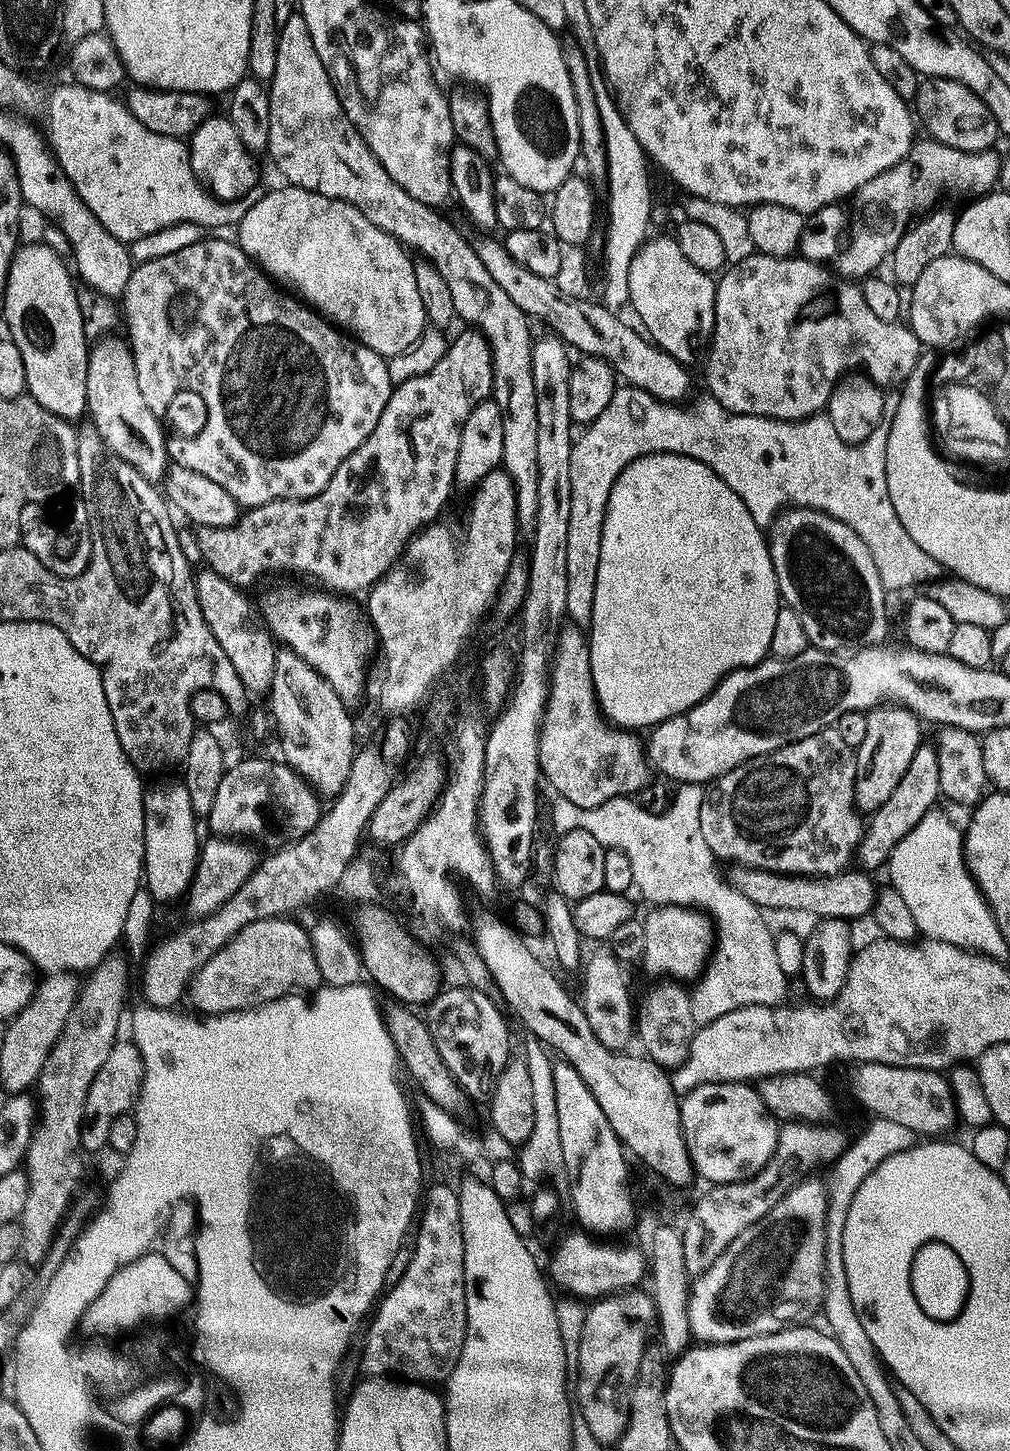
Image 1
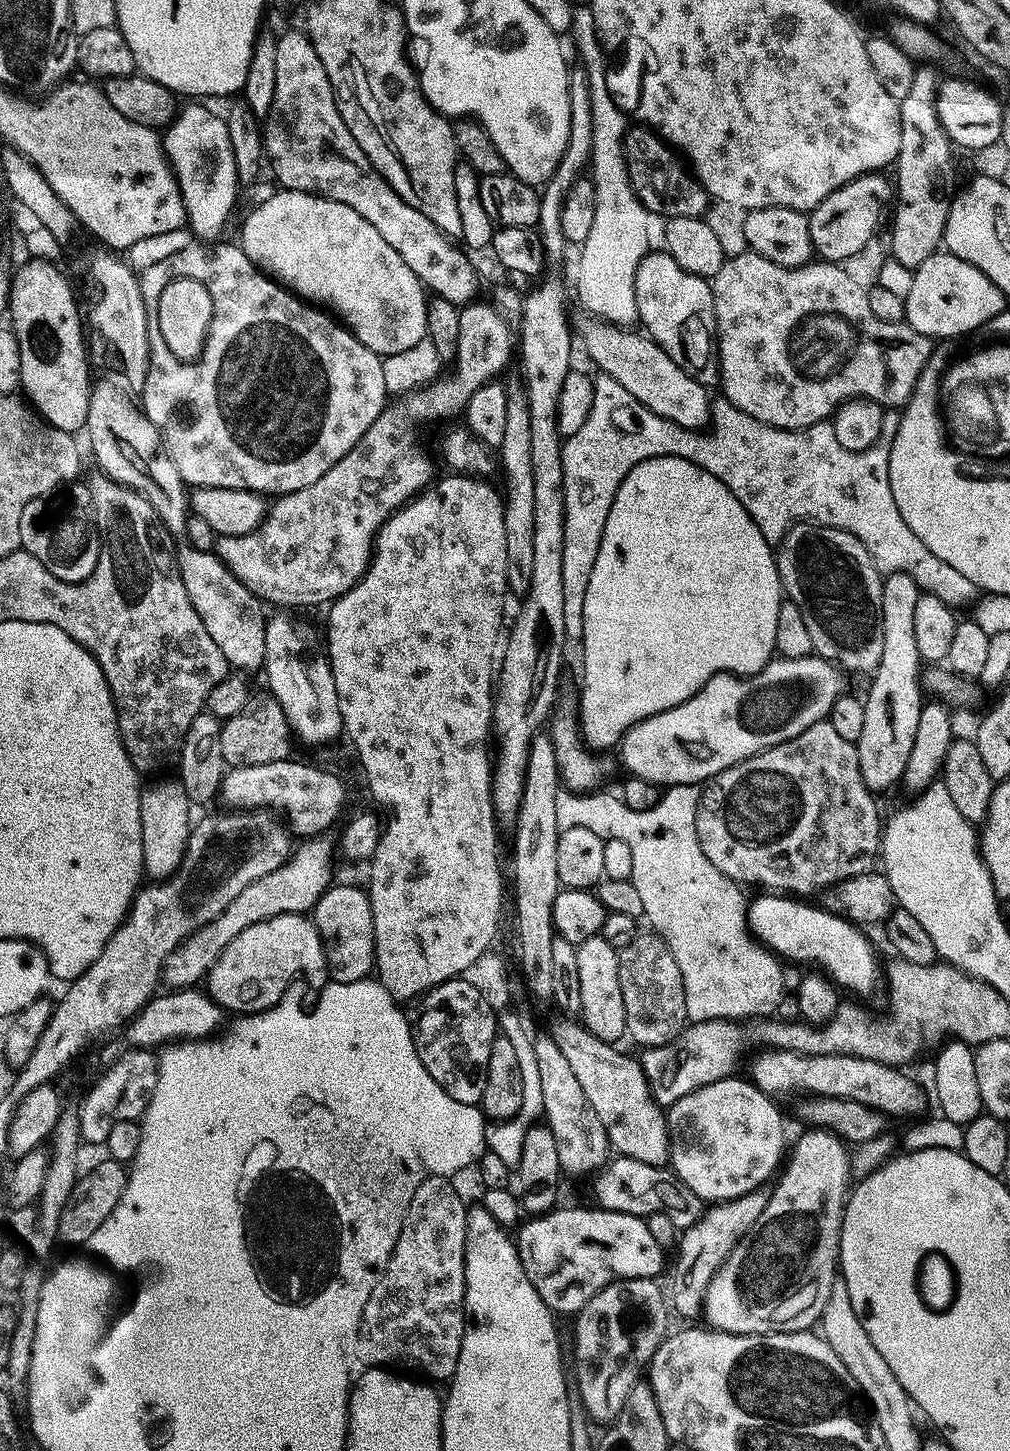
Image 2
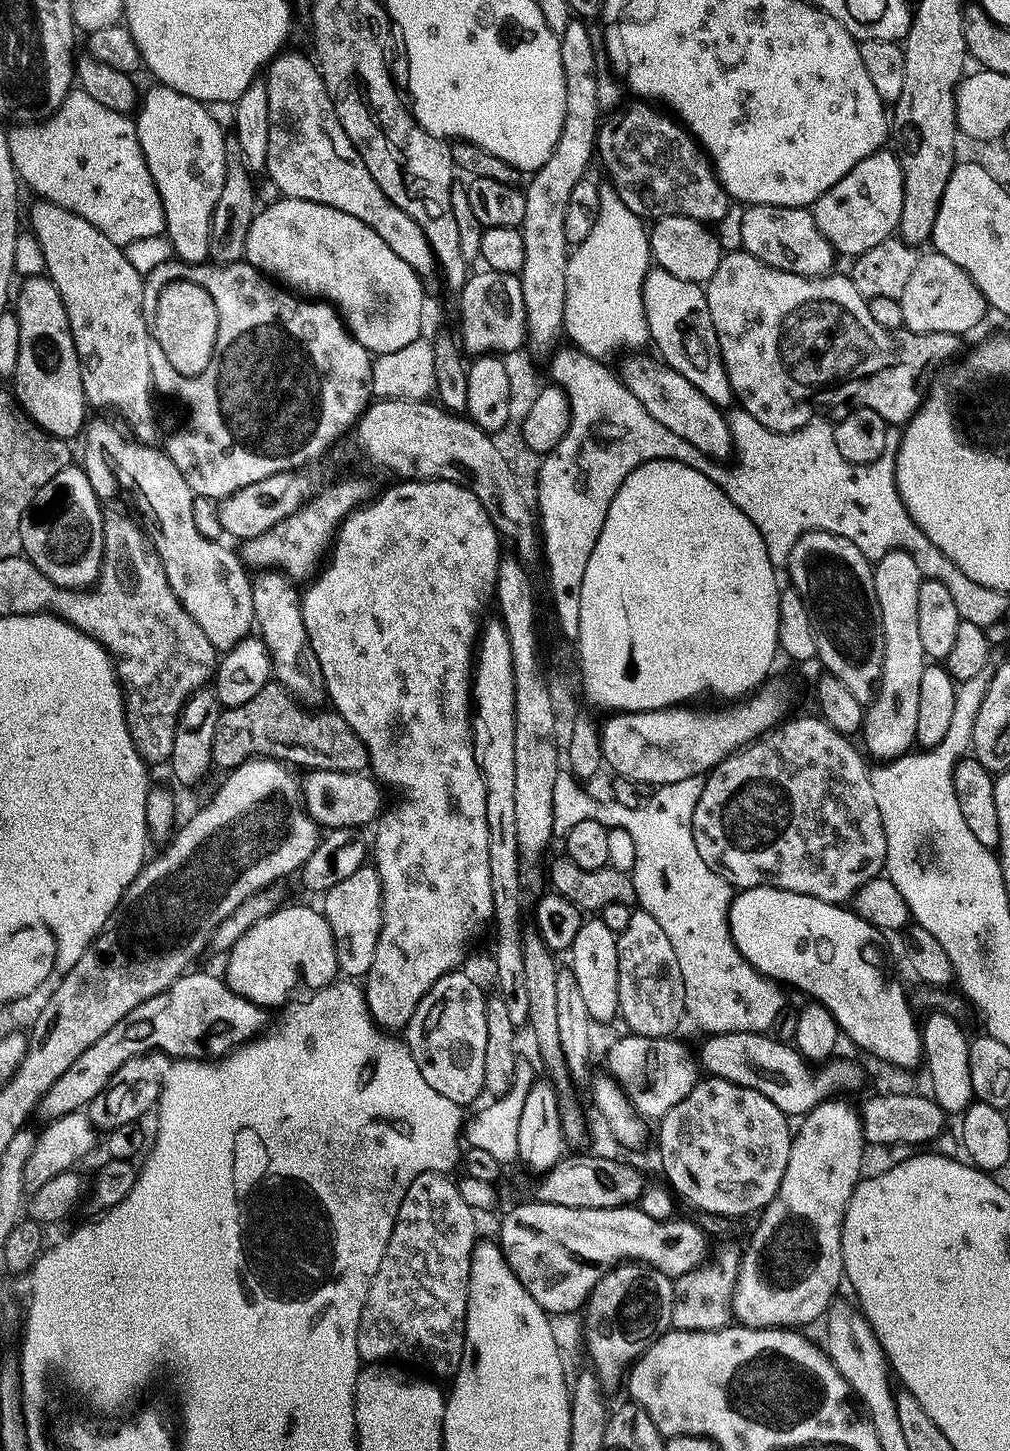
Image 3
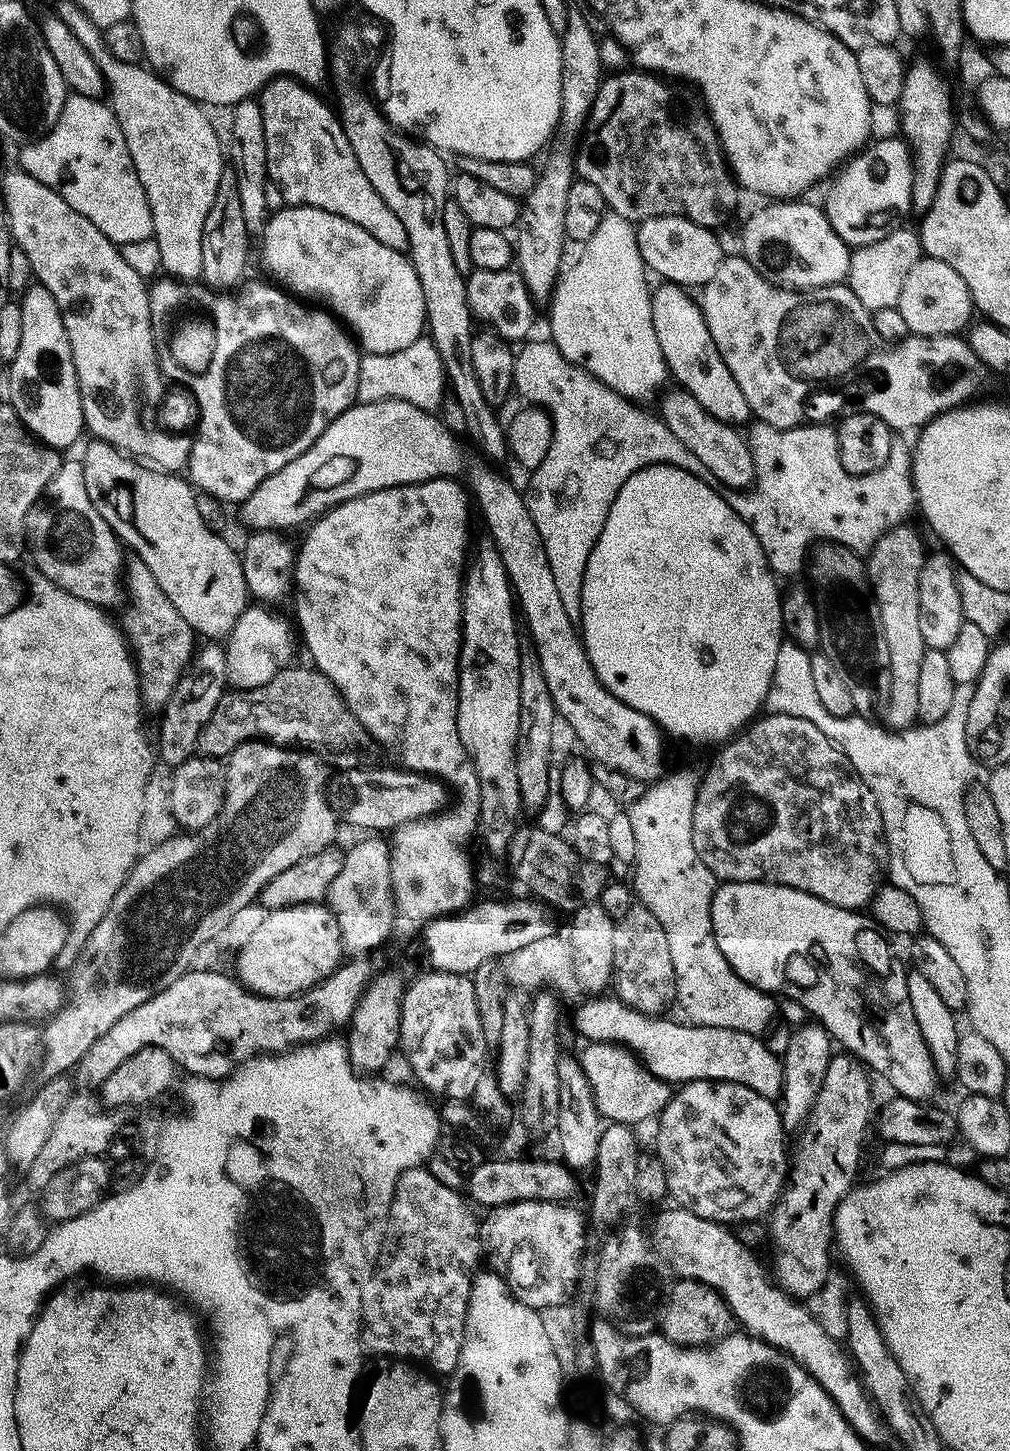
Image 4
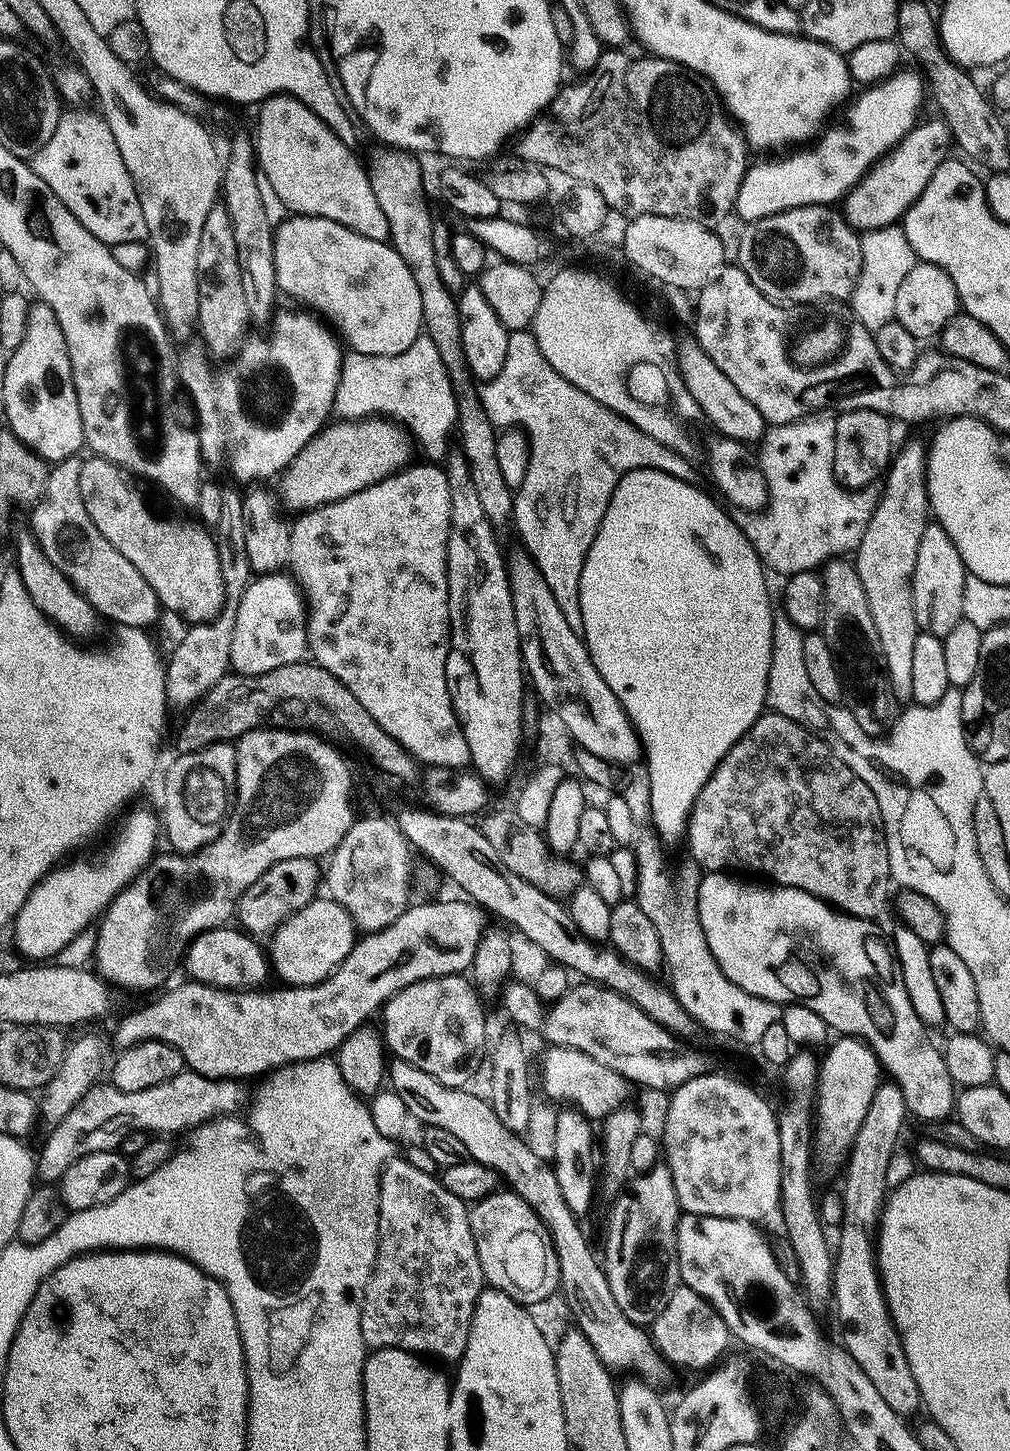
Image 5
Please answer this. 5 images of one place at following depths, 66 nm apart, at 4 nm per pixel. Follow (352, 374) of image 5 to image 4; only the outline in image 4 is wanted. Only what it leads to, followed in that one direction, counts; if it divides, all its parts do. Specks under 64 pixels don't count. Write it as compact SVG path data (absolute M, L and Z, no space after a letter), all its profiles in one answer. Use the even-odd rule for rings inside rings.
M421 338L414 346L406 346L398 354L365 355L360 362L360 395L366 404L383 400L410 402L424 412L435 413L446 399L446 377L442 358L431 339Z

